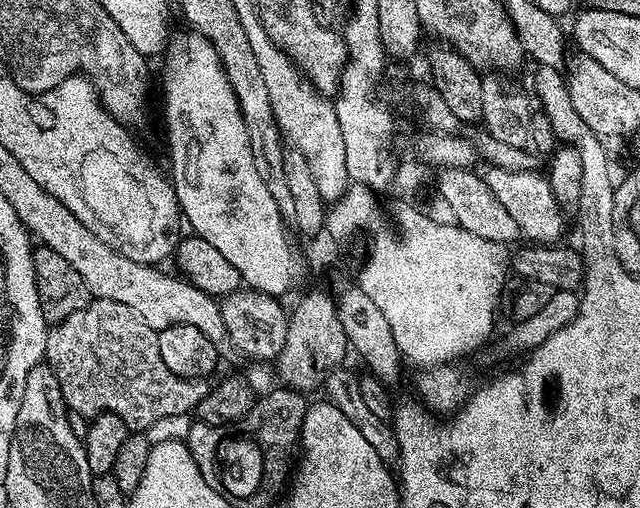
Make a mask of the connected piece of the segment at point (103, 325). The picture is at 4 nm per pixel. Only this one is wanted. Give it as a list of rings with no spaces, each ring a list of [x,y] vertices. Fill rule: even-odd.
[[[92,299],[88,305],[81,307],[81,311],[77,311],[74,315],[69,315],[69,319],[65,319],[59,325],[50,326],[47,330],[45,361],[46,364],[51,366],[51,370],[55,372],[55,378],[61,387],[63,401],[72,414],[80,413],[84,419],[90,419],[96,417],[99,413],[115,413],[126,423],[128,430],[131,431],[145,431],[153,423],[157,423],[157,419],[169,419],[169,415],[191,413],[199,406],[201,399],[205,399],[209,388],[206,380],[188,379],[173,375],[173,371],[169,371],[169,367],[165,367],[165,362],[161,359],[161,347],[159,346],[157,330],[149,327],[149,323],[145,323],[145,319],[141,319],[141,315],[137,315],[137,311],[133,311],[133,307],[125,307],[125,303],[113,303],[113,299]]]

